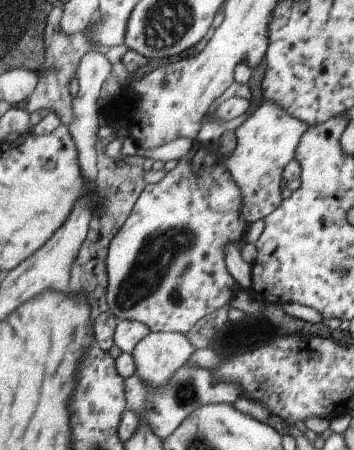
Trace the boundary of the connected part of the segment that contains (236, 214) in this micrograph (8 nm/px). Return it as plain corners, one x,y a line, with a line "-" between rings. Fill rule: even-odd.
194,141
174,169
157,183
146,183
120,231
107,251
106,299
109,311
118,320
138,320
152,332
190,331
204,315
220,309
239,290
225,262
228,244
241,245
249,226
241,218
243,195
238,184
217,153
218,143

